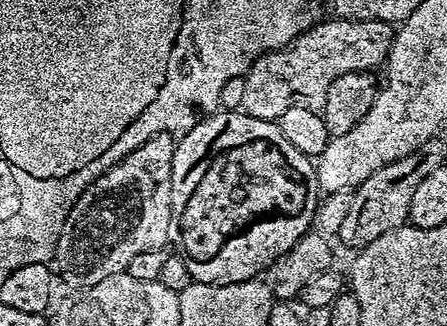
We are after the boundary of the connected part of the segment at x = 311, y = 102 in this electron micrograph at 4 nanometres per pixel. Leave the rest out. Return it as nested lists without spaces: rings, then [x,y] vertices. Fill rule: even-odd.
[[[341,18],[323,19],[302,32],[285,48],[273,48],[271,52],[263,52],[250,63],[246,75],[243,76],[244,98],[241,111],[252,118],[277,122],[289,108],[321,106],[326,101],[328,86],[340,76],[348,72],[373,73],[374,68],[381,69],[390,55],[394,44],[395,29],[379,20],[343,20]]]

